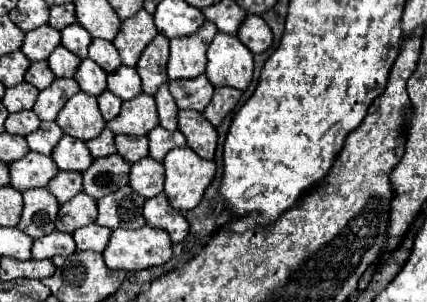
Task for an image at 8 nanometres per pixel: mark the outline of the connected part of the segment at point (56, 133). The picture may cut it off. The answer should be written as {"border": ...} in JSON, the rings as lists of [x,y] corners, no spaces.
{"border":[[[42,122],[36,132],[26,136],[26,140],[28,140],[30,150],[40,152],[40,154],[52,154],[54,146],[60,142],[62,136],[64,132],[56,122]]]}

